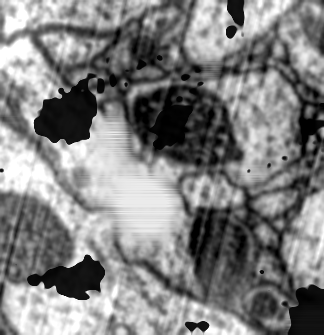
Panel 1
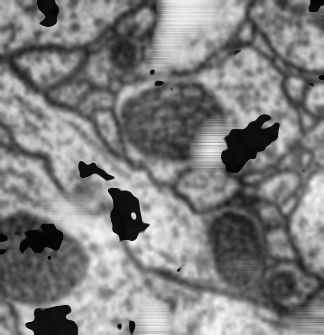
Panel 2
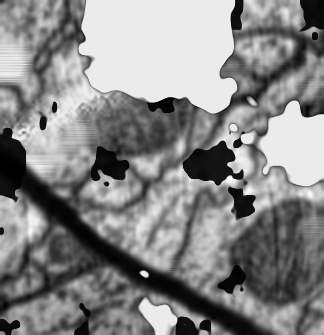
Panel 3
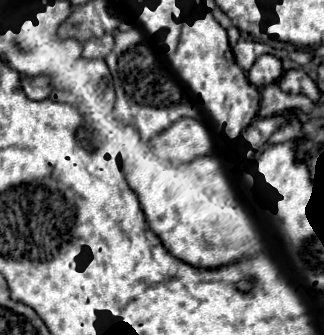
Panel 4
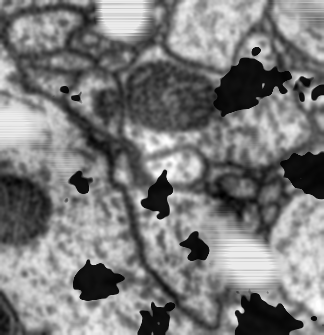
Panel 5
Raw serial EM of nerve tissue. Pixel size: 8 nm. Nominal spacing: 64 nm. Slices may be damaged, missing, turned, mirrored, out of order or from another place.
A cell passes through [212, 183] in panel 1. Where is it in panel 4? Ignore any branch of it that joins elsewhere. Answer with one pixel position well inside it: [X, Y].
[187, 140]

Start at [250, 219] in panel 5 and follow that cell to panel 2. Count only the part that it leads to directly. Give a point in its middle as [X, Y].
[279, 245]

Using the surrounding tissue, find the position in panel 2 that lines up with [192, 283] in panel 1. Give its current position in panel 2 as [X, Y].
[211, 277]

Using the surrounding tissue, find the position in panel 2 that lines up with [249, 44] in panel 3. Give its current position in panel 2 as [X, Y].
[55, 60]

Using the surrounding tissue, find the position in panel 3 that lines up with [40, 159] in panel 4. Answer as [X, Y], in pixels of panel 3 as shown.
[283, 187]

